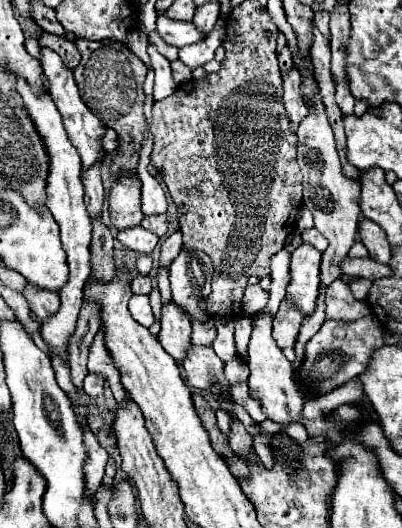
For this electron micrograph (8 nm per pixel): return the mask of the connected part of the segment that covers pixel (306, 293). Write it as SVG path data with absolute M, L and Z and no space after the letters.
M303 242L291 254L291 282L287 284L287 300L293 306L299 306L303 316L313 314L319 296L319 266L321 252L311 244Z

